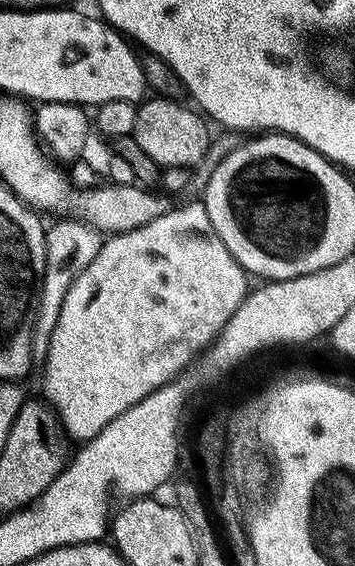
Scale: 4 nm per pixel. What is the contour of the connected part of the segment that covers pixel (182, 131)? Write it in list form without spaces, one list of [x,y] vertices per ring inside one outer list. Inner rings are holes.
[[[148,97],[138,104],[135,109],[135,129],[134,137],[137,145],[141,145],[141,149],[145,149],[145,153],[149,153],[149,157],[153,157],[153,161],[159,164],[160,168],[184,167],[192,165],[191,163],[199,163],[207,155],[207,146],[211,143],[211,135],[207,132],[209,126],[208,120],[204,118],[198,110],[186,107],[183,103],[178,103],[175,97]]]

